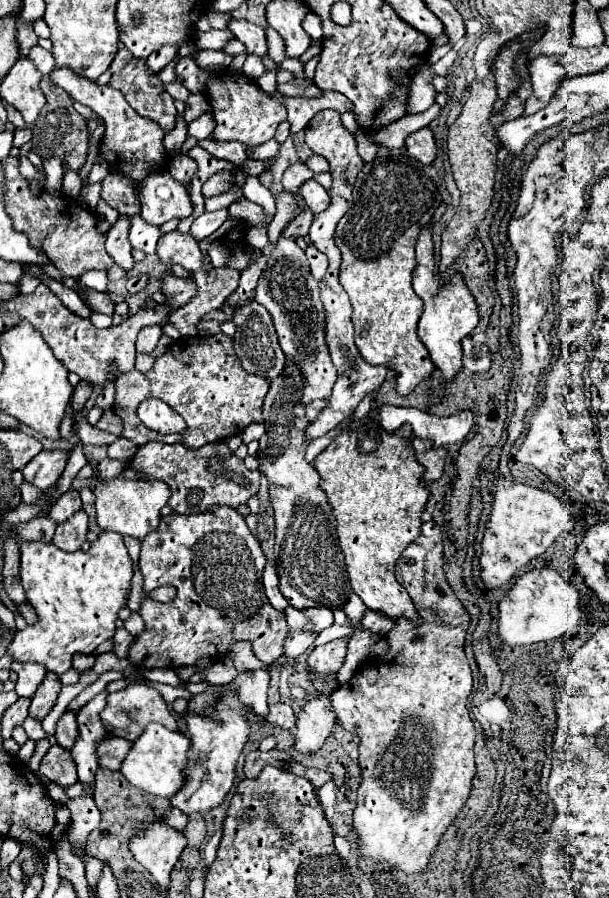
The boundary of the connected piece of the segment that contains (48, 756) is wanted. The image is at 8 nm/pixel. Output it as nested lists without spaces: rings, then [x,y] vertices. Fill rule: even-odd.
[[[55,744],[44,754],[40,762],[38,774],[46,776],[52,782],[58,782],[62,786],[72,786],[78,782],[76,764],[74,764],[70,751]]]

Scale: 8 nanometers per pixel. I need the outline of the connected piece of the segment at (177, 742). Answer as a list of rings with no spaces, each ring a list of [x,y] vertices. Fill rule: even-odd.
[[[152,722],[150,726],[146,726],[144,734],[134,742],[130,754],[122,762],[120,772],[126,776],[128,782],[146,790],[148,794],[172,798],[186,782],[188,750],[190,750],[190,738],[186,738],[180,732],[170,732],[162,724]]]

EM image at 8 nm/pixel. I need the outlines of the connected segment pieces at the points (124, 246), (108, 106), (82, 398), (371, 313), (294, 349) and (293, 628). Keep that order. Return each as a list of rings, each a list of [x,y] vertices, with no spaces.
[[[120,216],[114,228],[110,228],[106,234],[106,252],[114,258],[120,268],[124,268],[124,272],[130,272],[136,264],[136,260],[132,258],[132,246],[128,242],[128,228],[128,216]]]
[[[54,68],[50,78],[60,88],[64,88],[74,100],[92,108],[104,120],[106,132],[104,132],[104,138],[100,142],[100,154],[112,170],[118,170],[124,176],[128,176],[134,184],[140,184],[140,182],[144,182],[146,176],[150,176],[157,170],[152,169],[152,166],[160,166],[166,160],[168,152],[162,144],[164,130],[158,124],[154,124],[152,120],[138,116],[130,108],[130,104],[124,100],[122,92],[114,90],[110,84],[108,86],[98,86],[96,82],[92,82],[88,78],[82,78],[82,76],[76,76],[74,72],[70,72],[66,68]]]
[[[80,380],[78,386],[74,388],[74,396],[72,396],[72,406],[74,406],[74,412],[80,412],[86,404],[86,400],[90,398],[92,394],[92,384],[86,382],[86,380]]]
[[[394,154],[368,162],[362,168],[354,186],[354,206],[334,230],[334,242],[342,252],[340,284],[348,292],[354,306],[354,342],[368,364],[382,364],[398,374],[396,392],[400,396],[408,396],[422,380],[426,380],[434,372],[434,364],[430,362],[424,344],[416,336],[416,324],[422,314],[422,300],[412,288],[412,272],[416,268],[414,246],[418,240],[418,232],[432,220],[440,204],[442,198],[432,180],[424,174],[422,166],[418,166],[418,162],[414,162],[414,158],[410,156]]]
[[[280,232],[280,238],[270,254],[270,260],[258,280],[256,298],[274,320],[278,342],[286,358],[294,362],[304,374],[304,394],[302,404],[308,404],[316,398],[328,398],[336,382],[336,368],[332,364],[328,346],[326,346],[326,310],[320,300],[318,280],[310,274],[310,264],[302,248],[296,246],[294,238],[286,238]]]
[[[294,606],[286,608],[286,618],[290,632],[286,636],[284,644],[284,656],[288,658],[298,658],[304,654],[316,636],[334,624],[334,614],[330,608],[320,606],[320,608],[310,608],[310,610],[294,610]]]

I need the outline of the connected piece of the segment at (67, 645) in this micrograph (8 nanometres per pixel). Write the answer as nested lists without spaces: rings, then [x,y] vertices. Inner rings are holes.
[[[102,532],[96,542],[92,542],[88,552],[64,552],[58,550],[52,542],[22,542],[22,586],[26,590],[28,602],[34,606],[38,614],[38,622],[34,626],[26,626],[22,632],[14,636],[14,642],[10,644],[10,652],[14,654],[14,660],[20,662],[40,662],[46,666],[48,672],[62,674],[72,666],[72,656],[76,652],[90,654],[96,650],[98,644],[104,640],[110,640],[116,630],[116,620],[120,608],[126,604],[126,592],[130,588],[132,580],[132,560],[128,556],[128,550],[124,546],[124,540],[116,532]]]

